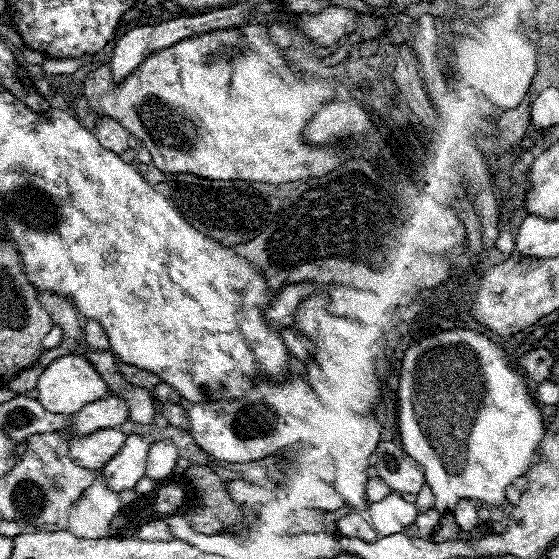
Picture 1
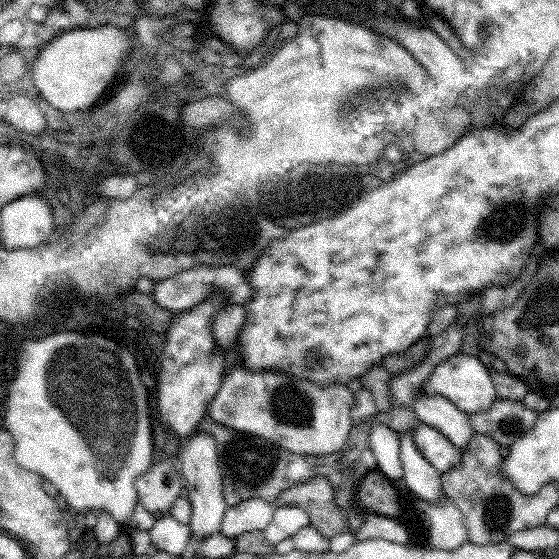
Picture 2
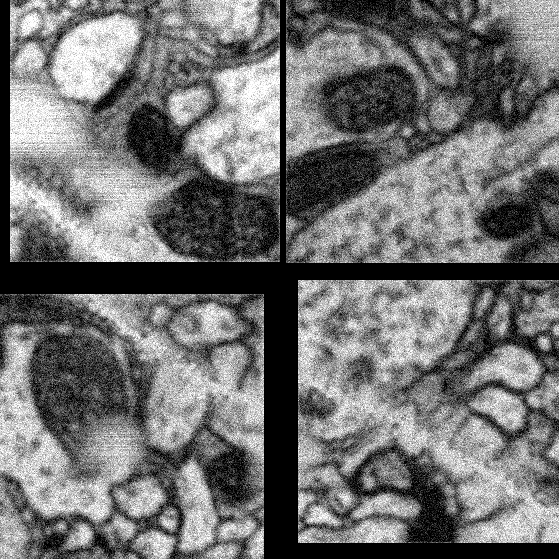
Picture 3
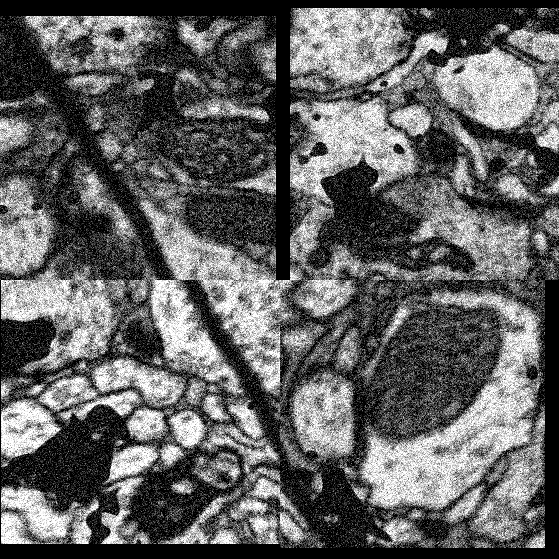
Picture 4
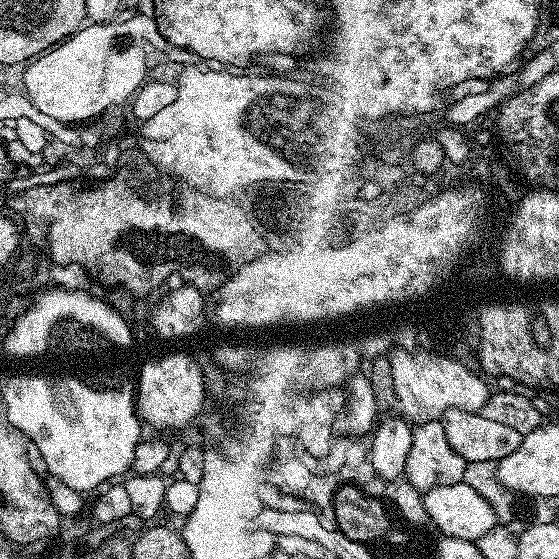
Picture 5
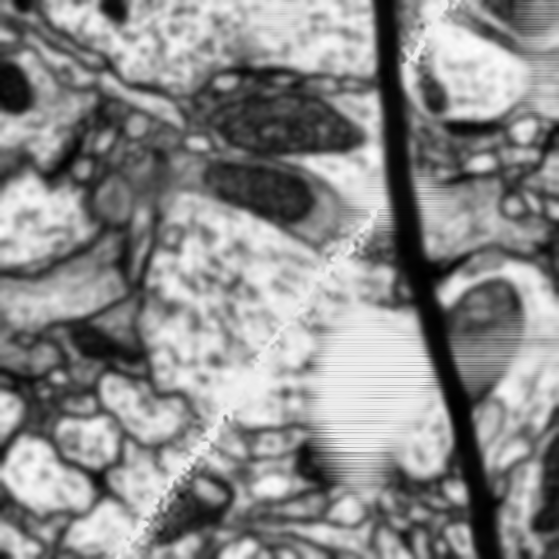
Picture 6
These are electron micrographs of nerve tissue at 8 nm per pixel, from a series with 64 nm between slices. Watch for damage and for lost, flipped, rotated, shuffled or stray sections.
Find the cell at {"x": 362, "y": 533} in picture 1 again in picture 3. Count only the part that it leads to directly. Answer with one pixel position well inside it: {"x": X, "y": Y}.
{"x": 213, "y": 555}

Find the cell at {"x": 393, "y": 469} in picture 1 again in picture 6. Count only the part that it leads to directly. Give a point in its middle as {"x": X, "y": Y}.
{"x": 460, "y": 492}

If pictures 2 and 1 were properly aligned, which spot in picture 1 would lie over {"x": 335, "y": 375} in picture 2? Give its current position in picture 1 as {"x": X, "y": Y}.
{"x": 204, "y": 399}

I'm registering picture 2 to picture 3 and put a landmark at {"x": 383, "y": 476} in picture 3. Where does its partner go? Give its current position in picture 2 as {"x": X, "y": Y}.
{"x": 372, "y": 499}

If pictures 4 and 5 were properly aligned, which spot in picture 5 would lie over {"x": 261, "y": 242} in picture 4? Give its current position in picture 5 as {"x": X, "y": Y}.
{"x": 281, "y": 235}

